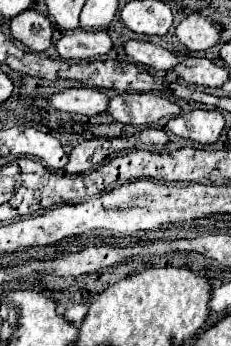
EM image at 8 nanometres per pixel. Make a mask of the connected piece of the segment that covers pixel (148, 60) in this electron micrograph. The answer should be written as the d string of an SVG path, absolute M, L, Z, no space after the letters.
M128 41L124 47L126 55L144 67L152 67L156 71L170 71L174 65L178 65L178 57L174 53L170 53L168 49L154 45L154 43L146 43L146 41Z

